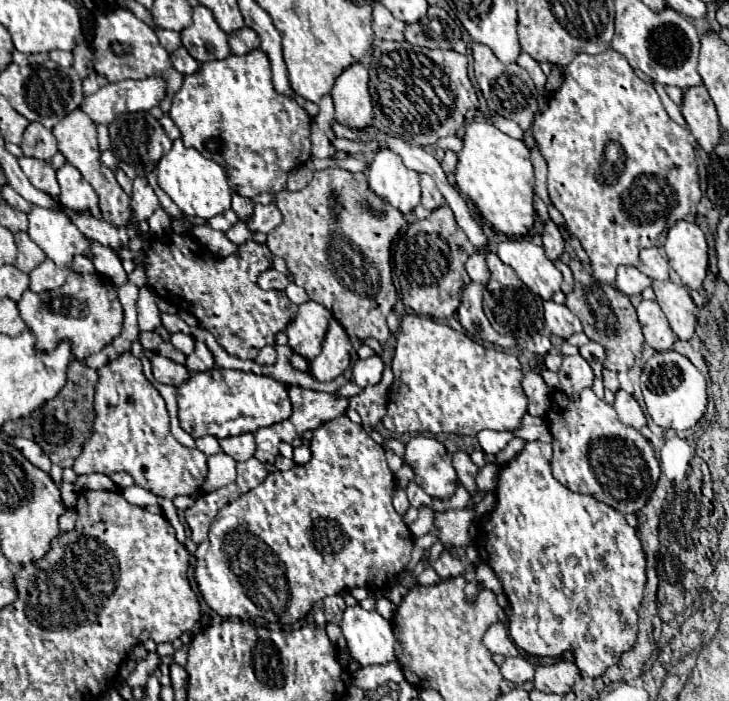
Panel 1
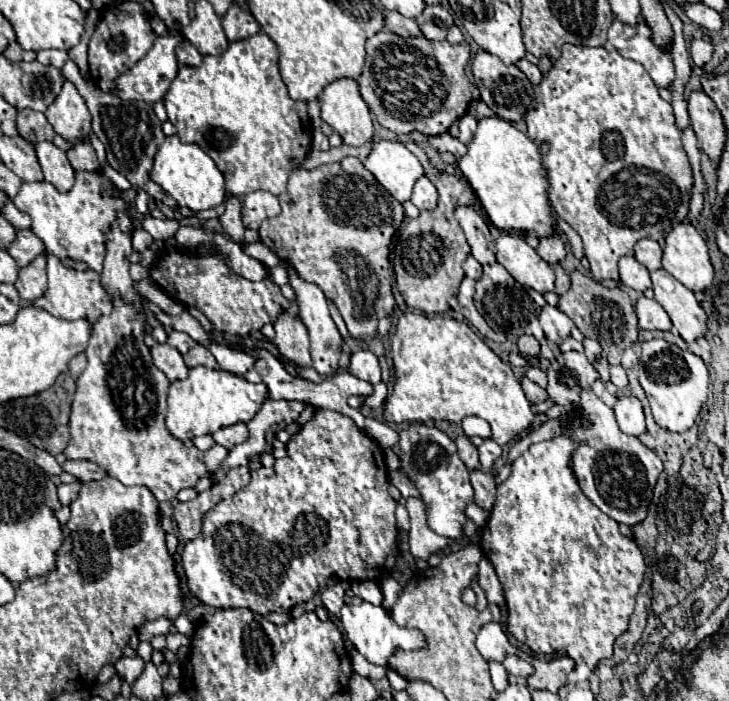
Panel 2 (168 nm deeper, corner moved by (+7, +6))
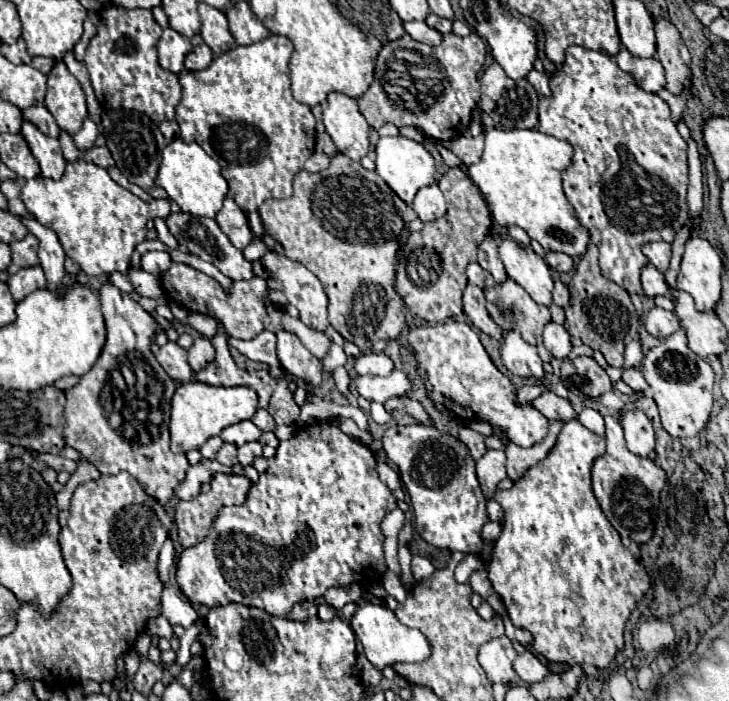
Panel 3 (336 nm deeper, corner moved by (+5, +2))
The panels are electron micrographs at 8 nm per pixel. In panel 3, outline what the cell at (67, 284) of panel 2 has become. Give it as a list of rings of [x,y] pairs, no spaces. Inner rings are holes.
[[[20,216],[20,220],[28,228],[28,232],[40,240],[38,258],[40,258],[40,266],[42,266],[48,282],[48,290],[62,294],[66,288],[64,286],[66,270],[64,270],[64,248],[60,244],[58,236],[50,228],[44,228],[40,222],[36,222],[34,218]]]

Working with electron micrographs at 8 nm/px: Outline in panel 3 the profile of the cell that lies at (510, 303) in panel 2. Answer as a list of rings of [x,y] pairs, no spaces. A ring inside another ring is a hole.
[[[508,278],[502,284],[486,288],[484,298],[488,314],[500,328],[518,332],[532,346],[542,340],[542,330],[550,322],[550,310],[536,304],[514,280]]]

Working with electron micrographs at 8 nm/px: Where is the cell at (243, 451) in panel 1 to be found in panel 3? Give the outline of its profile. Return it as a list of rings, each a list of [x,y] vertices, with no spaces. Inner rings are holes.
[[[244,420],[240,424],[234,424],[234,426],[228,426],[220,432],[220,438],[228,444],[236,444],[236,446],[242,446],[246,442],[252,442],[252,440],[258,440],[262,436],[262,432],[250,422],[250,420]]]

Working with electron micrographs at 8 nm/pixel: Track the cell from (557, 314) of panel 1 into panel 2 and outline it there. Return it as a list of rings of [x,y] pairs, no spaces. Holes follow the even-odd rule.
[[[546,306],[540,312],[540,326],[542,326],[542,330],[550,342],[562,344],[570,336],[574,322],[564,312],[560,312],[558,308]]]

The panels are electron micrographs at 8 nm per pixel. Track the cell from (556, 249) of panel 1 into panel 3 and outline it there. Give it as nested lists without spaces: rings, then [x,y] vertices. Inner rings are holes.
[[[552,250],[546,252],[546,262],[548,262],[550,268],[554,268],[554,270],[558,270],[558,272],[570,272],[572,266],[574,266],[574,262],[572,262],[572,258],[570,258],[568,254],[552,252]]]

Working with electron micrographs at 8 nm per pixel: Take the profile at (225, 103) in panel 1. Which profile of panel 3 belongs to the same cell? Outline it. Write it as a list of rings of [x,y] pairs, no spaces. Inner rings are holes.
[[[272,34],[256,44],[234,46],[226,54],[216,56],[206,70],[186,70],[178,76],[182,86],[182,98],[176,106],[180,138],[184,142],[198,142],[220,164],[222,176],[230,186],[228,196],[246,212],[256,210],[268,198],[292,196],[292,180],[314,152],[314,116],[306,104],[292,98],[290,78],[286,74],[292,50],[294,46],[288,38]]]

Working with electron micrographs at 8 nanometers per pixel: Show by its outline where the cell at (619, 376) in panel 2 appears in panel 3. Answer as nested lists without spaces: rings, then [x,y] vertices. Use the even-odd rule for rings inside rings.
[[[624,368],[624,372],[622,372],[622,380],[634,390],[634,392],[648,392],[648,384],[646,384],[646,380],[644,380],[644,376],[638,372],[638,370],[634,370],[634,368]]]

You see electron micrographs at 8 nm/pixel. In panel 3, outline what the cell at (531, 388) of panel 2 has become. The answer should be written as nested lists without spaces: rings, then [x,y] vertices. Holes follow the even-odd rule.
[[[544,392],[536,400],[532,400],[532,406],[540,410],[548,420],[574,420],[576,412],[570,406],[568,400],[556,396],[554,392]]]

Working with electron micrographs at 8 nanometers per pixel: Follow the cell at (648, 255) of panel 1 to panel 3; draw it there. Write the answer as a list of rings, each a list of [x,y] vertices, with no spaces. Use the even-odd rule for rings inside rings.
[[[666,242],[644,244],[644,256],[656,270],[666,272],[668,264],[670,264],[670,244],[666,244]]]

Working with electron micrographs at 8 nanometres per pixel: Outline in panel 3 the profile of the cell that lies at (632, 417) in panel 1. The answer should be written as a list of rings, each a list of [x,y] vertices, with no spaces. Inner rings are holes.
[[[628,410],[620,416],[620,424],[624,428],[626,446],[630,452],[638,456],[648,456],[654,450],[654,430],[652,422],[642,410]]]

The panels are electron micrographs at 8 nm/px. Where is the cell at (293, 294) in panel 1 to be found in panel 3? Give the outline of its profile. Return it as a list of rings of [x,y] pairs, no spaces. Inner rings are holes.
[[[232,198],[224,200],[224,208],[216,214],[216,222],[238,250],[244,250],[250,244],[250,240],[254,238],[254,234],[248,226],[246,214]]]

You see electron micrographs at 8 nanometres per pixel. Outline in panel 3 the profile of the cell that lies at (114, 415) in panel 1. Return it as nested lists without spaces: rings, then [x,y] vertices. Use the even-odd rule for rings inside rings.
[[[110,280],[102,284],[98,290],[102,314],[106,322],[106,344],[92,366],[88,374],[80,378],[80,382],[66,392],[66,428],[64,428],[64,440],[66,446],[80,452],[80,458],[94,464],[100,474],[112,476],[116,472],[128,472],[134,476],[144,492],[152,498],[156,498],[162,506],[168,504],[168,500],[174,496],[176,484],[180,484],[186,476],[186,470],[190,468],[190,462],[186,456],[178,456],[170,450],[170,400],[176,390],[176,382],[162,370],[158,360],[154,358],[150,346],[152,336],[156,332],[156,320],[152,314],[148,314],[128,292],[122,292]]]

